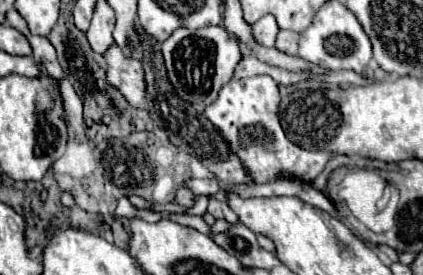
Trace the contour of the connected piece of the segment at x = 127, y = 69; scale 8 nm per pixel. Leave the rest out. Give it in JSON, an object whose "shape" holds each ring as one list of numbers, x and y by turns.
{"shape":[[111,45,103,57,107,67,105,81,119,89,133,107,139,107,145,101,145,79,141,63,125,55,119,45]]}

